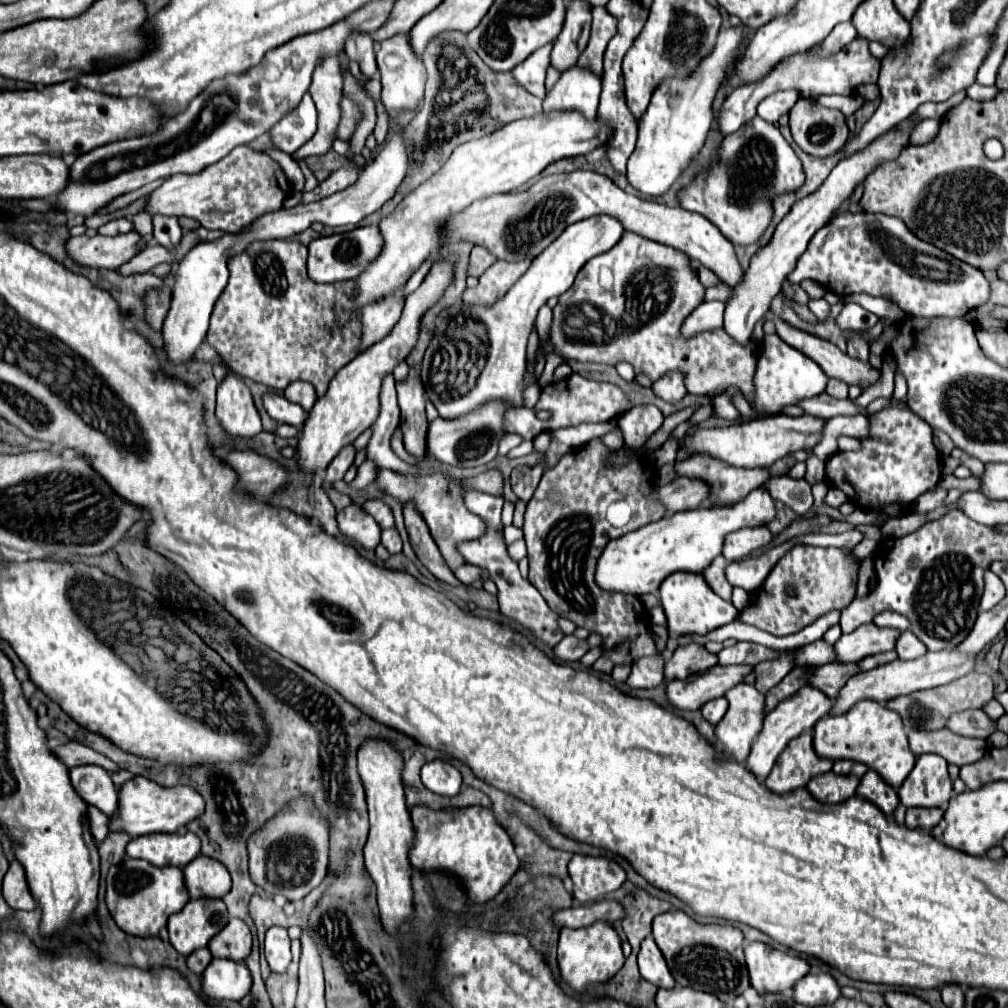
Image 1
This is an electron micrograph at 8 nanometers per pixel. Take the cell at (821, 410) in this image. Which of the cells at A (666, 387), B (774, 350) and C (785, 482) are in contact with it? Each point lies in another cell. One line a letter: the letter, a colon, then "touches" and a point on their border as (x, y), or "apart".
A: apart
B: touches (809, 397)
C: apart

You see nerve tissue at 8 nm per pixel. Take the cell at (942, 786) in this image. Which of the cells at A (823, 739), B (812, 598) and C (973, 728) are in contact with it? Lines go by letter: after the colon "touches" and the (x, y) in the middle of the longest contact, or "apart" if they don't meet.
A: touches (908, 774)
B: apart
C: apart

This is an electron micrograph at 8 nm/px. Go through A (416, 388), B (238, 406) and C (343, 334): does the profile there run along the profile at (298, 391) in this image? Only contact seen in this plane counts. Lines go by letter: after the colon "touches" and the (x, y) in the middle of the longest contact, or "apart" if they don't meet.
A: apart
B: apart
C: touches (307, 382)

